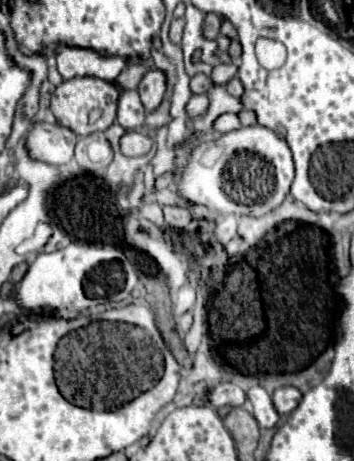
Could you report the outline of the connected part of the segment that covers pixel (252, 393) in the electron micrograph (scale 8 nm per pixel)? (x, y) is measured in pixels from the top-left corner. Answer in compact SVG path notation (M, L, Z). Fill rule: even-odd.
M254 386L248 390L248 400L254 406L254 418L258 420L260 428L274 428L280 420L280 414L276 412L274 404L272 404L272 396L262 388L262 386Z

